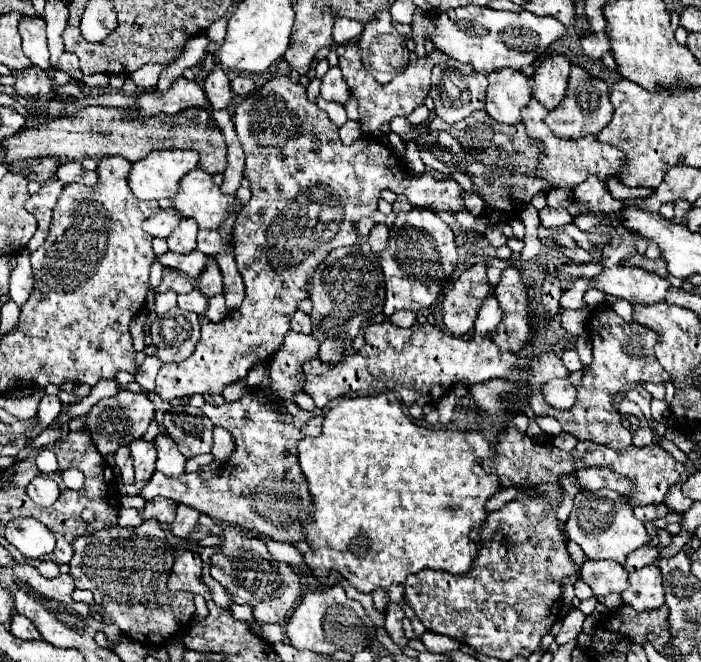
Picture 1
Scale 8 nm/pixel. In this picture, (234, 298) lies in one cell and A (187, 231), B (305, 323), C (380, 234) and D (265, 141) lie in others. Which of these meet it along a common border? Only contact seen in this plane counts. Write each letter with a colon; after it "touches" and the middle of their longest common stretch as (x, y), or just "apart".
A: apart
B: apart
C: apart
D: touches (243, 283)

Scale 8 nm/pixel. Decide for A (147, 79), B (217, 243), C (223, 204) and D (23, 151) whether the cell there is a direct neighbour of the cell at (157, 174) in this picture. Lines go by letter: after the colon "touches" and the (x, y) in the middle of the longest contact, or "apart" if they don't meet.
A: apart
B: apart
C: touches (181, 180)
D: touches (172, 148)

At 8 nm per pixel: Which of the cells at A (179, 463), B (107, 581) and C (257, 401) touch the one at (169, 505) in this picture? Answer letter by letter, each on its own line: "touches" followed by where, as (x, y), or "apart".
A: apart
B: touches (153, 518)
C: touches (165, 497)

